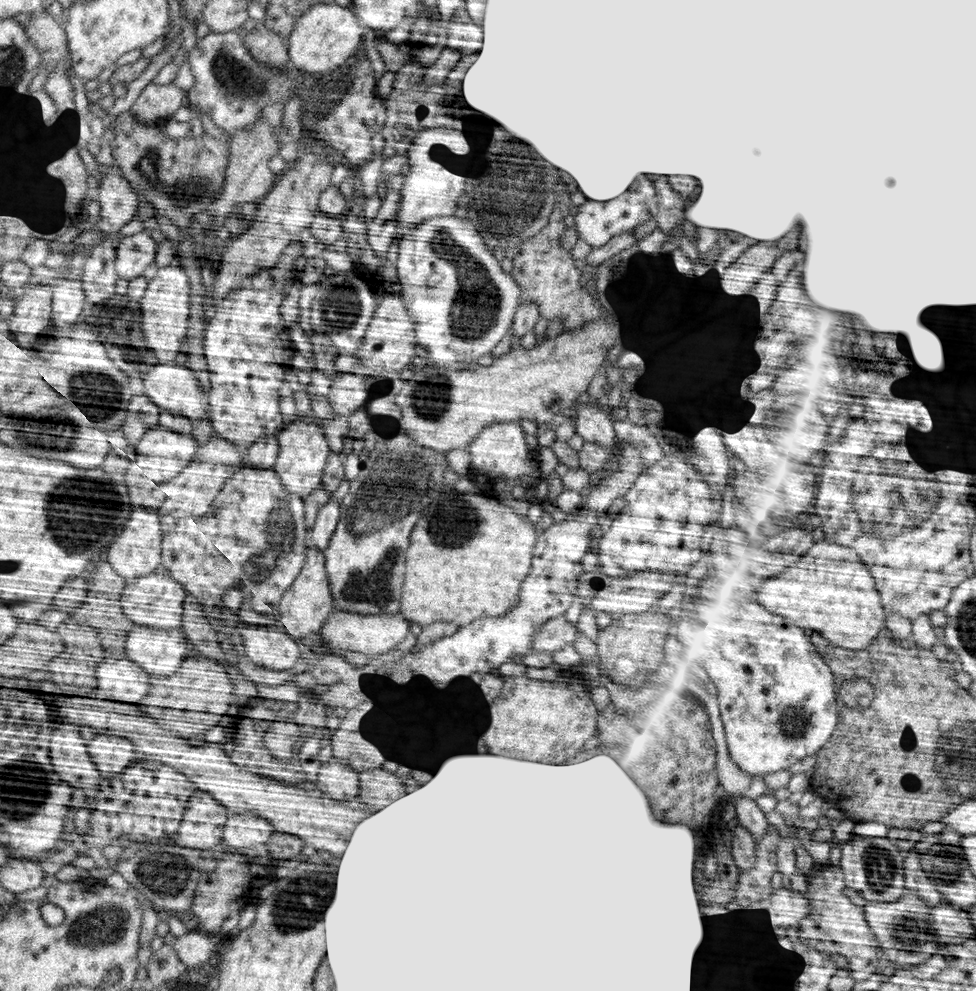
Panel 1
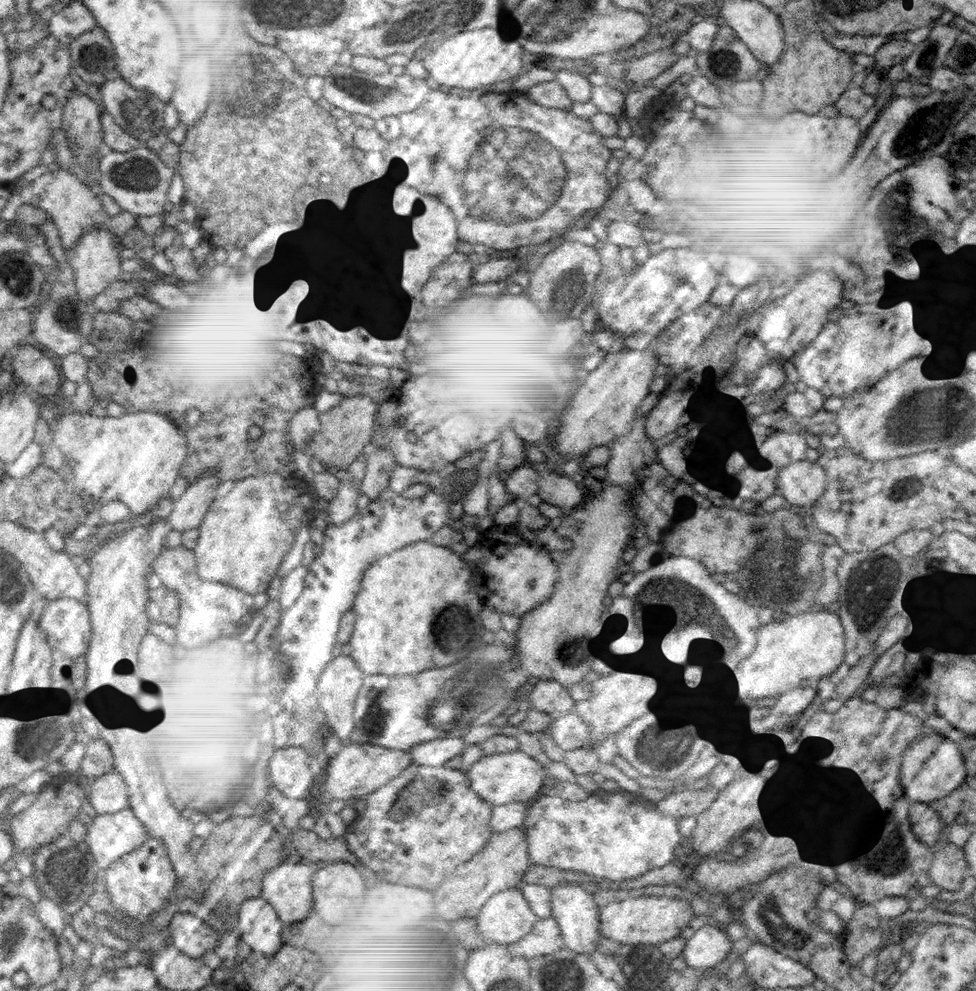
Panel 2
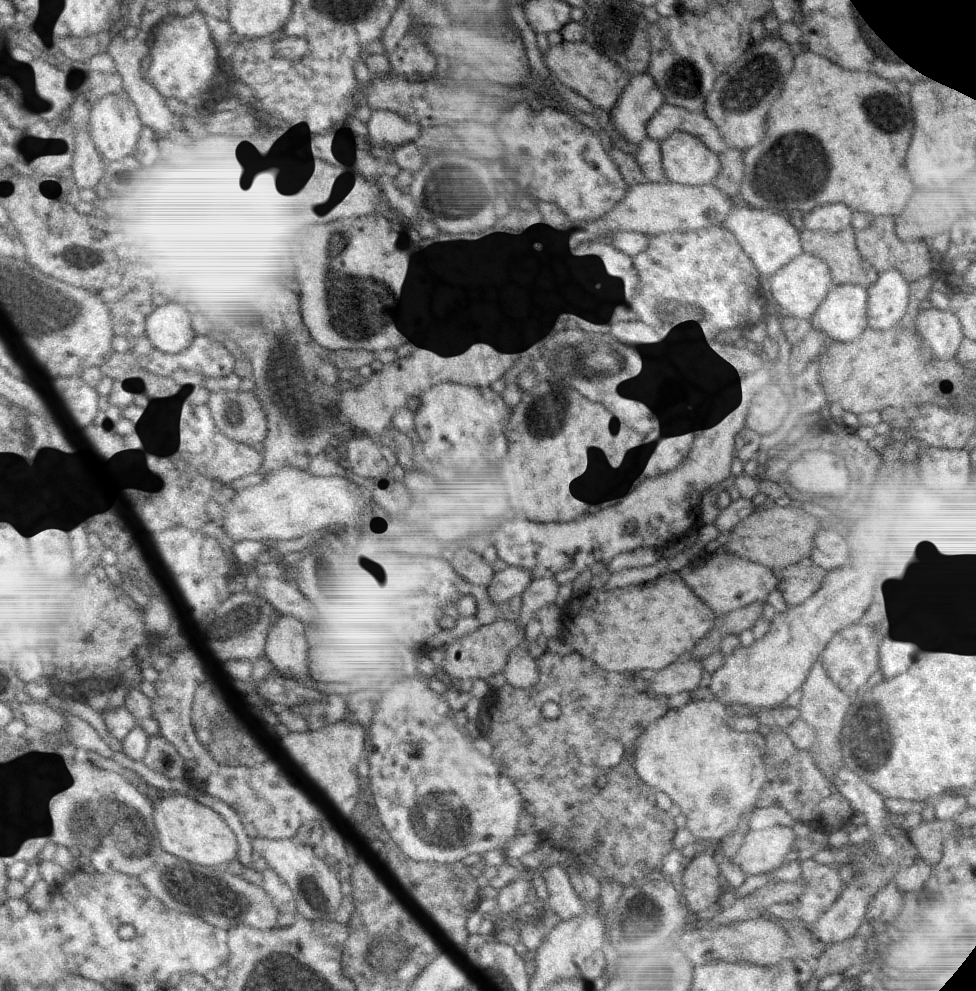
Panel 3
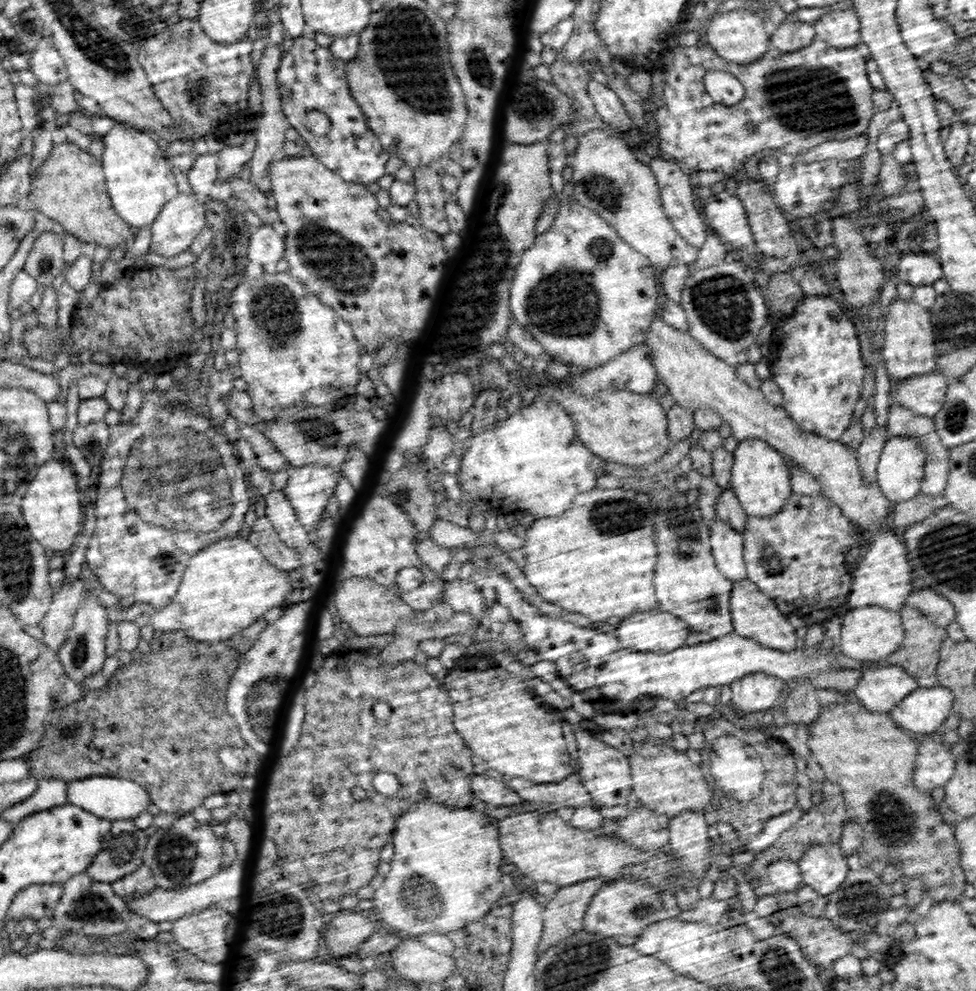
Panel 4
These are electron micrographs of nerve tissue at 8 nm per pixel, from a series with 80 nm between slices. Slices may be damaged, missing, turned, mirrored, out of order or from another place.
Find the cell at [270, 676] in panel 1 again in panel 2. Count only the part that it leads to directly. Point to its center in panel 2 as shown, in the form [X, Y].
[291, 810]

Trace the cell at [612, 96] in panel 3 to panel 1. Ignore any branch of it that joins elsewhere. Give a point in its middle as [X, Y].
[164, 310]

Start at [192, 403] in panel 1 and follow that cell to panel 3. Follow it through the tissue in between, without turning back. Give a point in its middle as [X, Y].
[642, 100]

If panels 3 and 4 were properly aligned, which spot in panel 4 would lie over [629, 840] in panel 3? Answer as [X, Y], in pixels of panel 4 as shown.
[329, 853]

